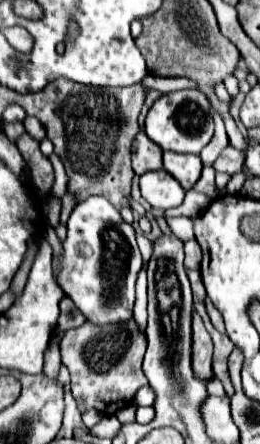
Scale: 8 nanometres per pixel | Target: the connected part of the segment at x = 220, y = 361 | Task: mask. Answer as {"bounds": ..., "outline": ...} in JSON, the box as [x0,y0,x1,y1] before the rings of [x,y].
{"bounds":[195,301,233,397],"outline":[[[195,301],[195,311],[201,315],[209,335],[213,337],[213,345],[215,345],[215,351],[213,351],[213,373],[223,383],[223,387],[227,391],[227,397],[231,397],[233,395],[233,385],[231,385],[231,379],[229,379],[229,373],[227,373],[227,357],[233,351],[233,343],[231,343],[231,339],[227,335],[215,331],[215,327],[213,327],[207,311],[205,311],[205,303],[203,301]]]}

